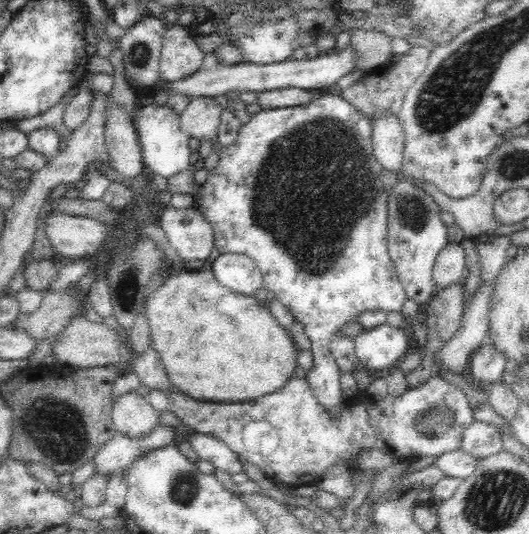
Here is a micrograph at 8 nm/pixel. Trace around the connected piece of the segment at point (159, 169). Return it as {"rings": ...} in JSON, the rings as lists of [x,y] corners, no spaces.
{"rings":[[[153,102],[150,105],[139,106],[134,118],[137,137],[143,154],[143,163],[147,171],[161,177],[173,177],[189,167],[191,149],[188,146],[189,135],[180,126],[180,115],[168,105]]]}

